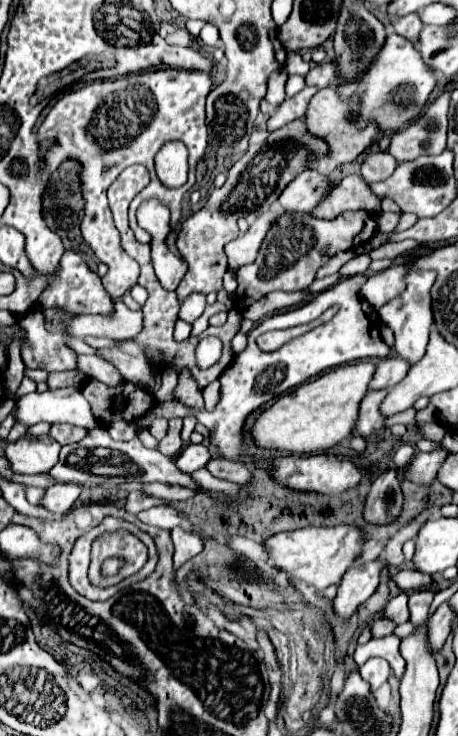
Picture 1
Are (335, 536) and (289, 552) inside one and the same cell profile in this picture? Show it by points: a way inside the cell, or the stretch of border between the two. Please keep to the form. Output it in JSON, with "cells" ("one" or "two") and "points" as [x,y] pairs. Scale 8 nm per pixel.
{"cells":"one","points":[[311,547]]}

